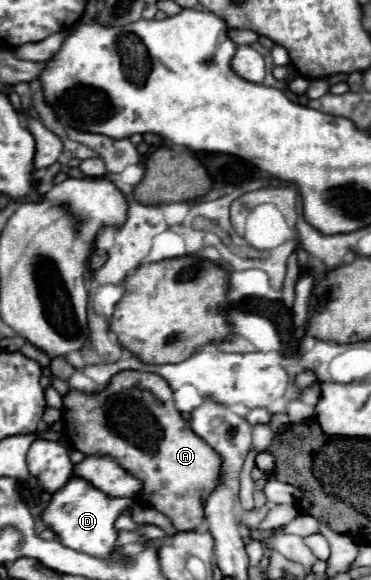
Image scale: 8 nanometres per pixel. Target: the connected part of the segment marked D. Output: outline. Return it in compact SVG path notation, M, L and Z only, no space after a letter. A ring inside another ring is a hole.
M76 477L76 479L70 479L66 487L58 489L52 495L50 503L44 509L42 519L46 521L46 525L50 525L50 529L60 537L60 541L66 547L72 547L76 551L82 551L94 557L108 557L110 555L108 551L112 549L116 539L114 521L130 505L132 505L132 499L112 499L102 491L90 487L90 483L86 483L84 479Z

